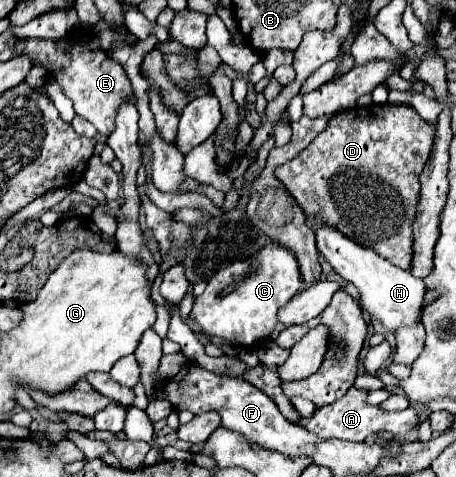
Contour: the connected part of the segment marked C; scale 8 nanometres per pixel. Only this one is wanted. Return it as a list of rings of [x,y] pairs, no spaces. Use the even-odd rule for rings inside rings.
[[[270,244],[248,260],[232,262],[216,272],[206,290],[196,298],[192,318],[208,332],[238,346],[252,346],[264,340],[276,328],[276,312],[302,286],[298,262],[292,250]]]

